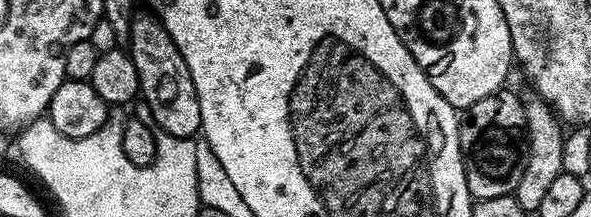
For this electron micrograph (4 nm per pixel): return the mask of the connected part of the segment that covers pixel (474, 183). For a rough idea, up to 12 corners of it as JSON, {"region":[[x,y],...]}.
{"region":[[500,89],[459,124],[472,200],[514,196],[524,100]]}

